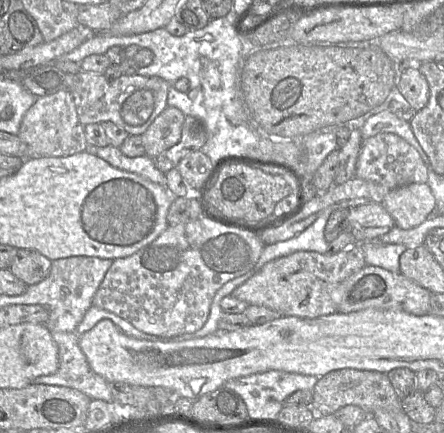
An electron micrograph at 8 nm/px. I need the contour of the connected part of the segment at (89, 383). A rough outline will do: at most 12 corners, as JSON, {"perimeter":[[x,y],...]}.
{"perimeter":[[77,332],[51,334],[59,367],[32,383],[71,387],[113,402],[107,381],[92,370]]}

